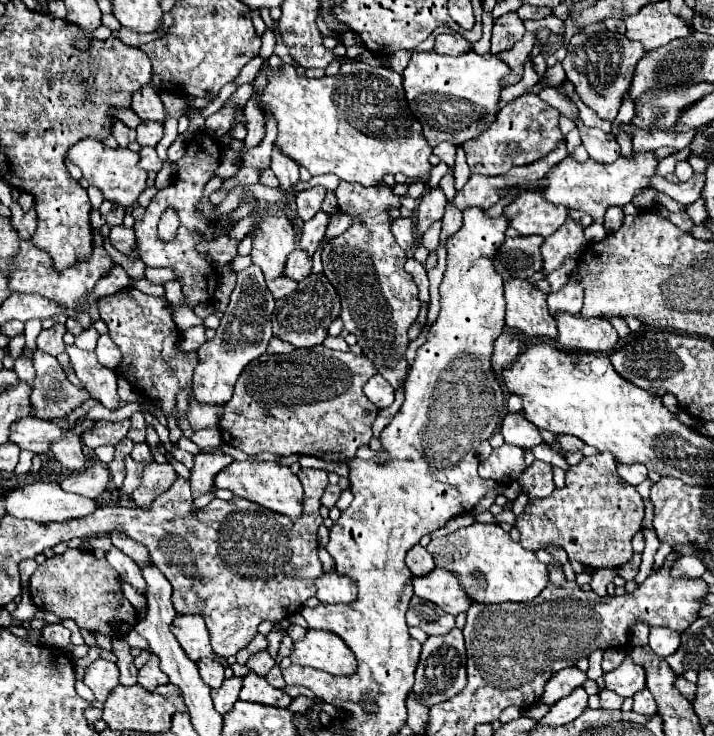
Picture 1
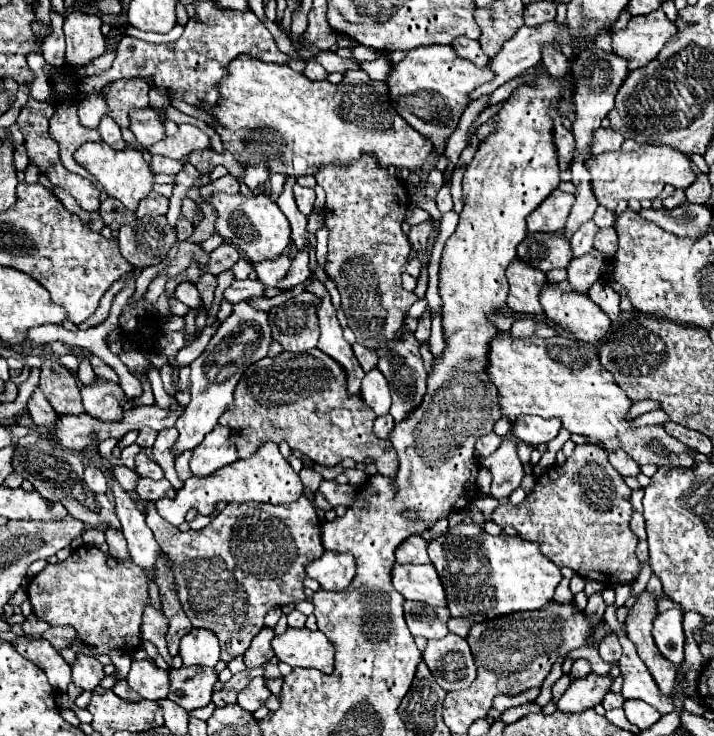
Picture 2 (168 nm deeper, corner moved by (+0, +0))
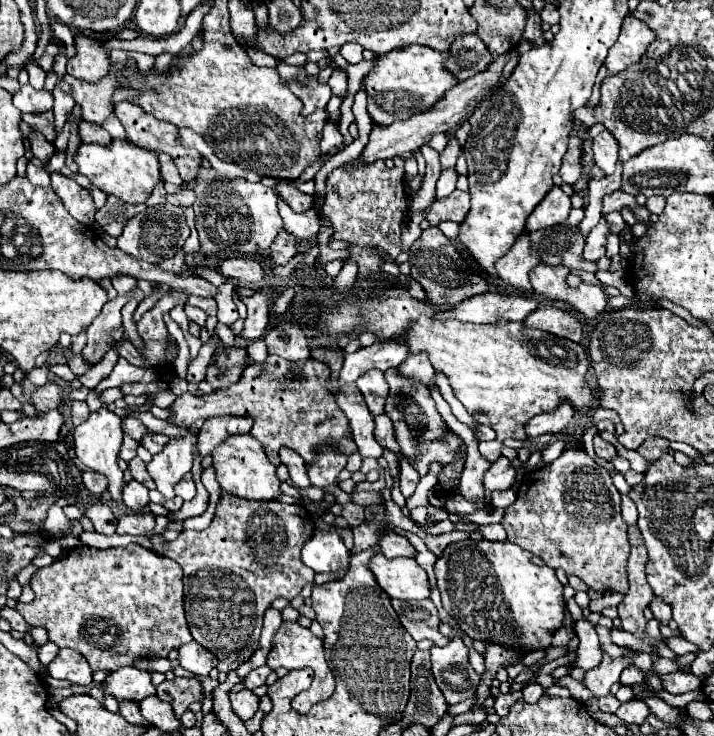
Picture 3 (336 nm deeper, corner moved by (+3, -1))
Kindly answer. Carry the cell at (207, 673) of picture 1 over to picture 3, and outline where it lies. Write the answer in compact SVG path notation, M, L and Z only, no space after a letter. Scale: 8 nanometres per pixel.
M174 678L174 680L164 680L158 688L156 688L156 696L160 700L166 700L176 718L180 720L182 714L190 708L192 702L200 700L200 692L202 692L202 686L196 678Z

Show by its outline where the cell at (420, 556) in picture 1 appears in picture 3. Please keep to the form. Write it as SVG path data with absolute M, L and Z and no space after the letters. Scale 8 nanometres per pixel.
M384 530L380 540L378 540L378 548L382 550L382 554L386 558L396 558L396 556L412 556L412 544L408 542L406 536L394 532L394 530Z

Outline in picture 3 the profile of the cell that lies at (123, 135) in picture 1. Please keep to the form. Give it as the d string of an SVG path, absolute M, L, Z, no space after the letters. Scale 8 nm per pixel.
M80 122L80 128L78 128L78 134L80 134L80 140L84 142L84 144L104 144L104 146L108 146L110 144L110 134L104 130L104 128L100 128L98 124L92 124L92 122Z

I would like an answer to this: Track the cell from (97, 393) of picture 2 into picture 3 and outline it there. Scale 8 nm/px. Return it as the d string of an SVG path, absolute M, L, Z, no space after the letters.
M100 408L98 412L92 412L90 418L84 424L76 426L76 430L74 430L76 458L90 470L96 470L108 478L108 482L110 482L108 492L110 492L112 500L118 500L122 496L122 484L124 484L122 470L118 468L118 452L120 452L122 436L124 436L120 422L122 422L120 416L116 416L114 412L110 412L106 408Z

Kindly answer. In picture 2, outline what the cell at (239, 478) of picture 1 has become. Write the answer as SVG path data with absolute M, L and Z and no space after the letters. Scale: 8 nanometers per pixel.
M265 443L253 457L249 459L237 459L235 463L227 465L225 469L219 469L207 477L189 477L185 485L177 491L175 499L163 497L155 501L155 507L159 515L169 521L171 525L181 525L185 521L185 515L189 509L197 509L201 515L211 515L213 507L217 501L235 501L235 503L245 503L245 501L261 501L261 503L273 503L273 505L283 505L283 503L293 503L299 499L303 493L303 485L299 475L291 469L287 459L279 453L277 443Z

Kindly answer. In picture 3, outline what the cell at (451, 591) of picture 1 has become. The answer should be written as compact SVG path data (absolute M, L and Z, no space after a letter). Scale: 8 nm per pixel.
M374 554L368 562L378 586L398 600L430 598L430 580L414 558L384 558Z

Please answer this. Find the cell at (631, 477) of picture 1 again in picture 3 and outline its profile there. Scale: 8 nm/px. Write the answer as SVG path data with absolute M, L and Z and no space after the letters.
M594 436L594 454L596 454L598 458L608 460L608 458L616 456L618 452L616 452L616 448L614 448L608 440L602 440L600 436Z

